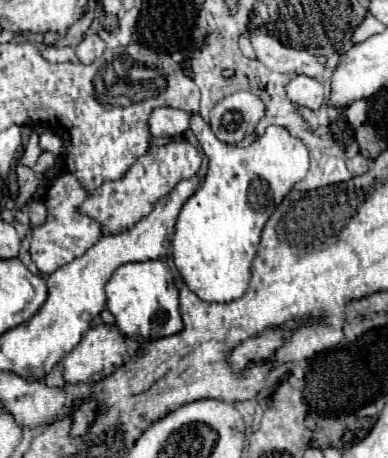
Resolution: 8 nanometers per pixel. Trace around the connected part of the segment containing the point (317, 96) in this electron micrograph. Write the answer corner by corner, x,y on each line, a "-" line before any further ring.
294,76
286,90
288,90
288,98
294,104
306,106
310,110
318,110
326,102
324,86
308,76

